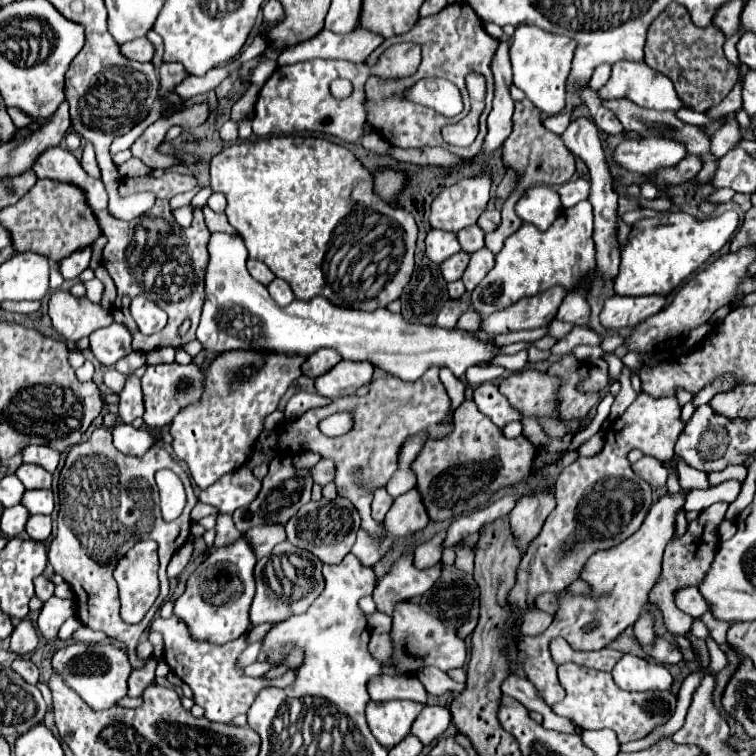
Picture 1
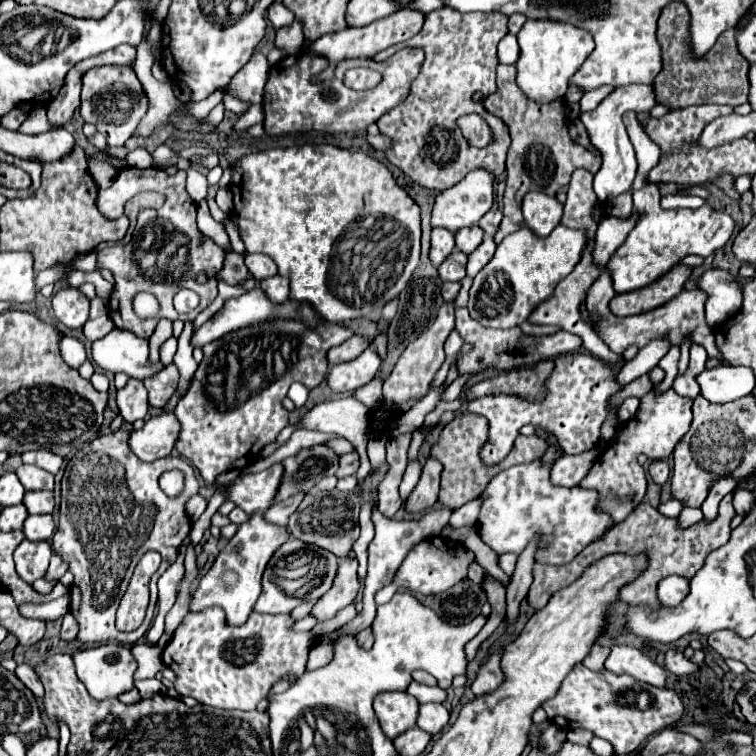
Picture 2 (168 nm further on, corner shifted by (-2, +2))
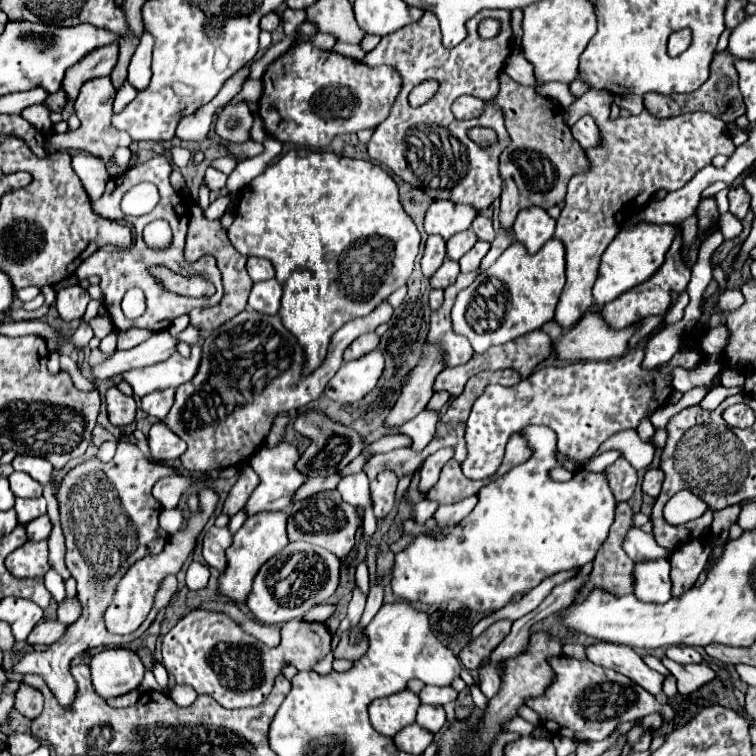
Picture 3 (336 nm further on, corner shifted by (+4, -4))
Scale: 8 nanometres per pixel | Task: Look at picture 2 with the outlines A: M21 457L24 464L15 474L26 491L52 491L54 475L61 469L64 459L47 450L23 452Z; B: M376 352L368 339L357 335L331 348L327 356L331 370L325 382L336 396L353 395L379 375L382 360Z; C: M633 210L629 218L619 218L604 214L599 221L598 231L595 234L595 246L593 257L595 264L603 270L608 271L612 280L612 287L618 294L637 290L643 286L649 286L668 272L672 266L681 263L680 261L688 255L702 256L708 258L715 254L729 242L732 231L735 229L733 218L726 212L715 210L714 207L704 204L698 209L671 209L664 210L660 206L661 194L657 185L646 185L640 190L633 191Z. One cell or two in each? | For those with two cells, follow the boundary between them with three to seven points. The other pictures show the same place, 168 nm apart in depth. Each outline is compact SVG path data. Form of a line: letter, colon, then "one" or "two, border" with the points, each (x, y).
A: two, border (24, 464), (38, 465), (53, 475)
B: two, border (371, 344), (359, 355), (348, 361), (334, 364), (331, 367)
C: two, border (634, 211), (640, 217), (625, 239), (606, 261), (604, 269)

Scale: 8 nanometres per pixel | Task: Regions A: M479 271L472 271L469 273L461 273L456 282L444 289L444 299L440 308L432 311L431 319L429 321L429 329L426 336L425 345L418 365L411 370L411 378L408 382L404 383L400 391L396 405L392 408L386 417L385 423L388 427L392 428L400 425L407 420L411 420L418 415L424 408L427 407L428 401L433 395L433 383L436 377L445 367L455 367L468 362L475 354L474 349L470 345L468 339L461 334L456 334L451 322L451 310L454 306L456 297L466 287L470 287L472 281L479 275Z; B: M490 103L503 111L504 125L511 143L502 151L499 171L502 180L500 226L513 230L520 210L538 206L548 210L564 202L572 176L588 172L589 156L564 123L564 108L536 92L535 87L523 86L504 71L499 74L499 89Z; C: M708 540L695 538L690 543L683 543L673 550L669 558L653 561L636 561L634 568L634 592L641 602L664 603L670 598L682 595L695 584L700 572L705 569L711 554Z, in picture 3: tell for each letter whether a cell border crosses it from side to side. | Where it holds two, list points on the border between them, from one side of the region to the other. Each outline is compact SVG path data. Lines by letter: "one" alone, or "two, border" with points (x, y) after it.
A: two, border (425, 345), (434, 344), (440, 350), (445, 366)
B: one
C: two, border (668, 558), (670, 564), (669, 578), (672, 583), (673, 596)

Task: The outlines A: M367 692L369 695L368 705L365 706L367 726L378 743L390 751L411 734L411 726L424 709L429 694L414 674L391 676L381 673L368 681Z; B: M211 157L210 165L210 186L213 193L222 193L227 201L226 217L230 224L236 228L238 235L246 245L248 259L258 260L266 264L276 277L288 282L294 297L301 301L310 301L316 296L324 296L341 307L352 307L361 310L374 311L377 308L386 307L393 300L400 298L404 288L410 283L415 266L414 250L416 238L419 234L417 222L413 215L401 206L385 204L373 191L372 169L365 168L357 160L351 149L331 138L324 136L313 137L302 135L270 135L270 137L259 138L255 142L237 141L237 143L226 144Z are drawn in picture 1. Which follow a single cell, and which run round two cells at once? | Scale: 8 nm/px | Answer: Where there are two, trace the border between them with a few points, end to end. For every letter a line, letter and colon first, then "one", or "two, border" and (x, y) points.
A: two, border (369, 699), (383, 701), (406, 698), (414, 699), (424, 704)
B: one

